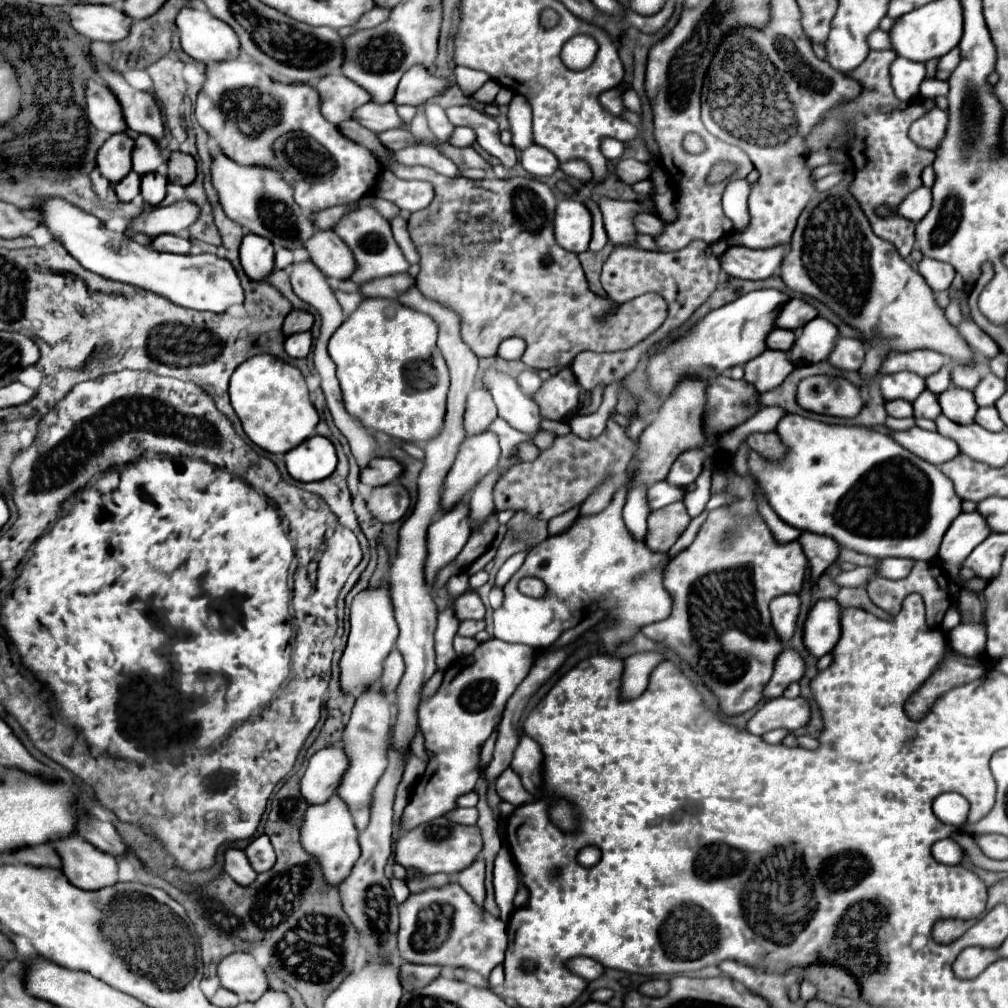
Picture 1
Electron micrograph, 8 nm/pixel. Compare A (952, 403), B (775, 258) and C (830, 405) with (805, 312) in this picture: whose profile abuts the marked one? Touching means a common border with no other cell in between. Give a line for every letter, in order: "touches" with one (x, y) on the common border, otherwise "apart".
A: apart
B: apart
C: apart

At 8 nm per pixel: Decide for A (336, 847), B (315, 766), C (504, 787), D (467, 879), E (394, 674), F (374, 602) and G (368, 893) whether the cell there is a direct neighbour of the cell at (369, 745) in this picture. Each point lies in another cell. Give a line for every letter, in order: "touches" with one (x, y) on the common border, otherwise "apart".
A: touches (349, 811)
B: touches (344, 772)
C: apart
D: apart
E: touches (382, 693)
F: touches (365, 690)
G: touches (375, 787)

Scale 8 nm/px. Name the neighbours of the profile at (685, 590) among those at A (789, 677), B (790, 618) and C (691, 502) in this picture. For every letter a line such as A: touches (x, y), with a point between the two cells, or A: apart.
A: touches (772, 672)
B: touches (771, 617)
C: touches (711, 481)

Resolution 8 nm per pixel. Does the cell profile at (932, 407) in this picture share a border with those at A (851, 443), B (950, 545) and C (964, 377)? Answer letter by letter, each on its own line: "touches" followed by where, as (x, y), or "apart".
A: apart
B: apart
C: apart

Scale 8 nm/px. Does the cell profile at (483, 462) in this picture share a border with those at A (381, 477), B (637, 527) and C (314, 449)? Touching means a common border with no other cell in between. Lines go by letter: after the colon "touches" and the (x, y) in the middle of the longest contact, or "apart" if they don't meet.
A: apart
B: apart
C: apart

